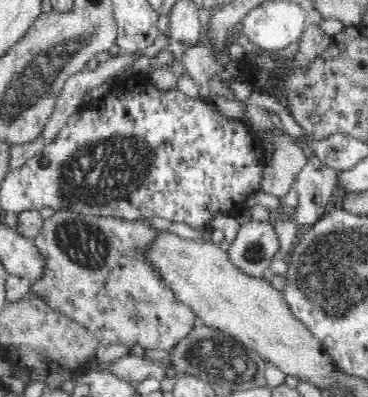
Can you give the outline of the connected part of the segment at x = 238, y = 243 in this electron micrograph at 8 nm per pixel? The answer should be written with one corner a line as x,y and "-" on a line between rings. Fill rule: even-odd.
251,220
246,224
241,224
230,244
232,248
227,250
228,260
250,278
262,278
262,272
270,266
273,256
280,248
275,225
269,220

